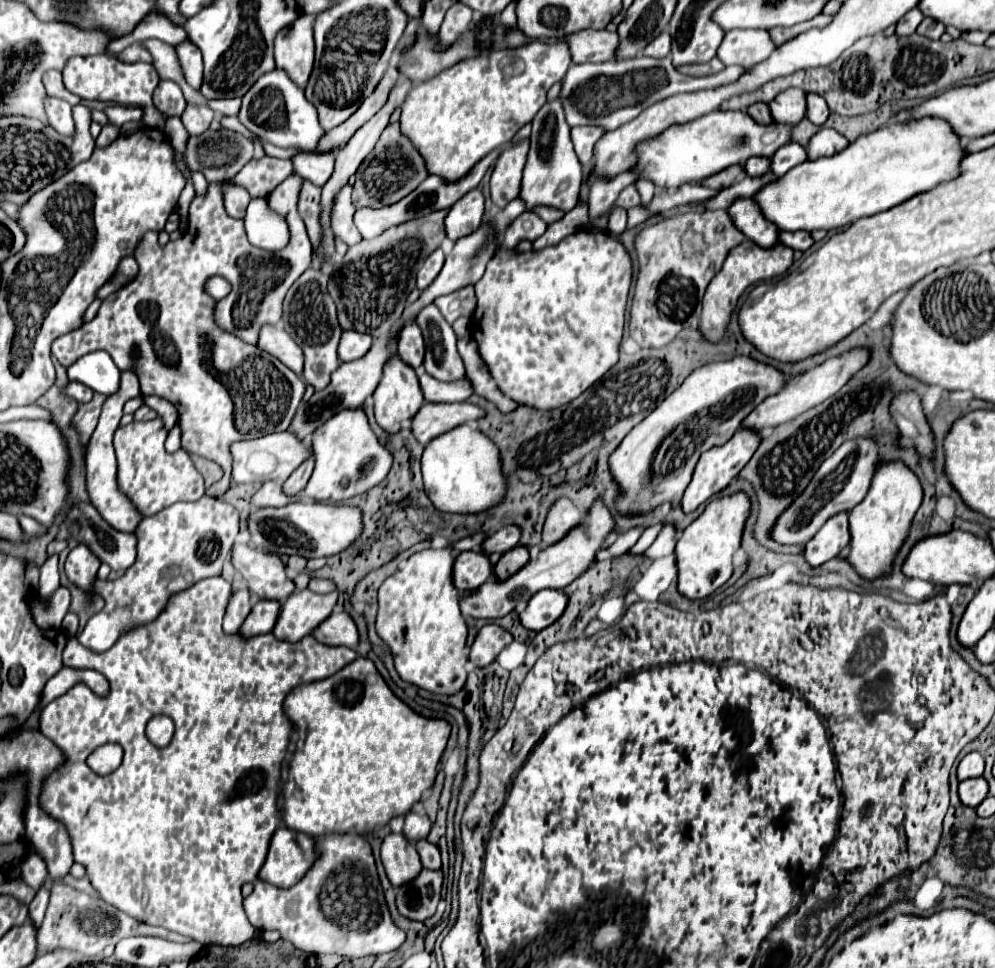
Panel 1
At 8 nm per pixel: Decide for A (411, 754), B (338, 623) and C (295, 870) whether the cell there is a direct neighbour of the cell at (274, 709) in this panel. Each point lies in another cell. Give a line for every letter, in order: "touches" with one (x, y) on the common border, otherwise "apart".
A: touches (308, 683)
B: touches (329, 644)
C: touches (267, 852)

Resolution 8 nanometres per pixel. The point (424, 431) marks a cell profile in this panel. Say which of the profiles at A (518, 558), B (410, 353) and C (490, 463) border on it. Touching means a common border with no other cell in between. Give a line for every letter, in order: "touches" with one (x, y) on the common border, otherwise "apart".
A: apart
B: apart
C: touches (446, 431)

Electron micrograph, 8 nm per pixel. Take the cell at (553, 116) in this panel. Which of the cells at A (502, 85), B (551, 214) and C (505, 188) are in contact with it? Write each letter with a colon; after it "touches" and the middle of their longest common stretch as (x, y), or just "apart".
A: touches (536, 112)
B: touches (550, 206)
C: touches (524, 167)

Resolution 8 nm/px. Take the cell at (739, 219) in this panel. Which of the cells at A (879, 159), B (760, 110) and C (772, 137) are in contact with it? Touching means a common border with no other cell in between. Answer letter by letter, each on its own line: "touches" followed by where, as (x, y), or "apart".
A: touches (764, 215)
B: apart
C: apart

